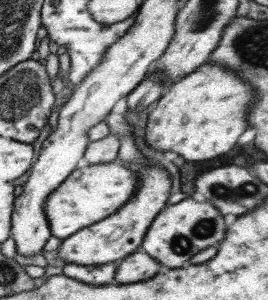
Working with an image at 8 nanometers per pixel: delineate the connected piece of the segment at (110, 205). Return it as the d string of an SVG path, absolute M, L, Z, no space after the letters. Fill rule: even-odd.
M97 163L82 168L76 168L73 173L55 189L52 190L46 199L43 207L48 222L50 235L56 239L66 239L83 227L96 223L107 215L112 215L120 205L128 201L137 186L135 171L128 168L108 163Z

